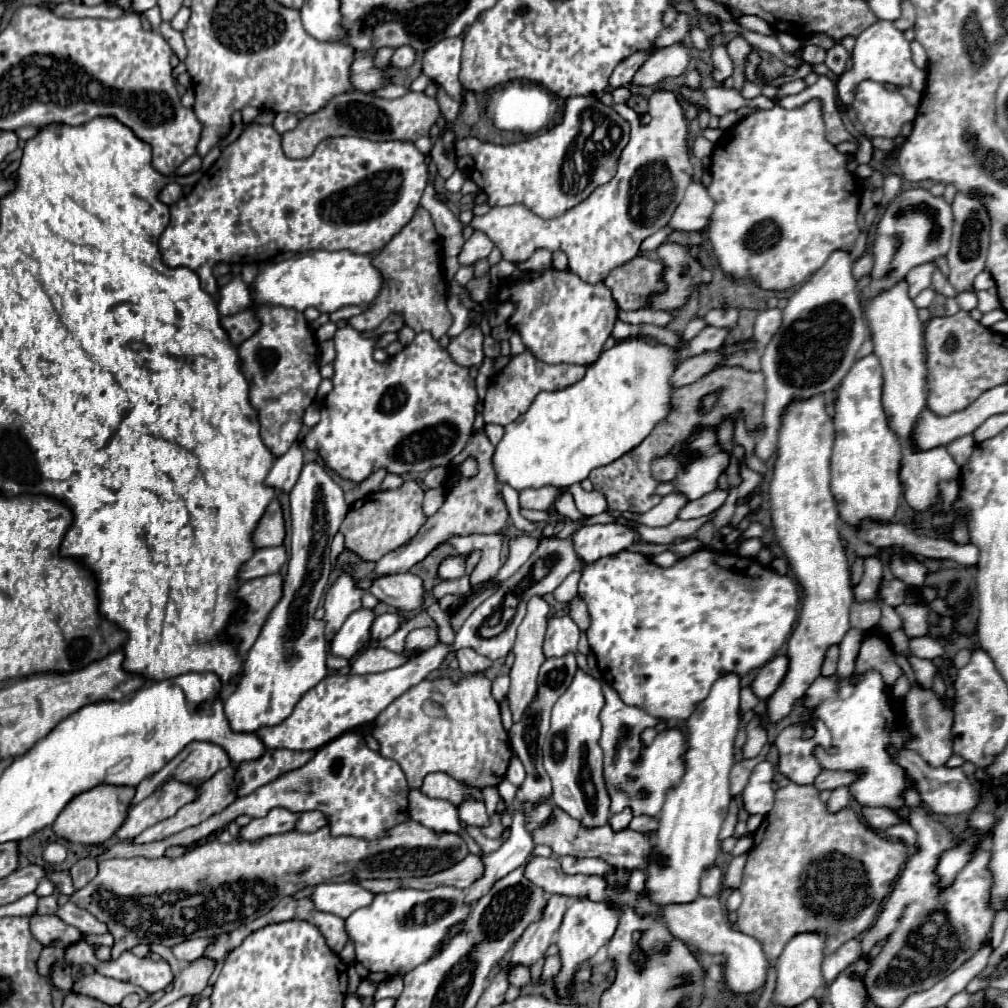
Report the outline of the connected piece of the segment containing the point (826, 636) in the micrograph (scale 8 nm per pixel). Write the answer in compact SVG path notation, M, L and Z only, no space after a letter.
M825 394L793 400L781 414L777 436L777 458L773 464L773 480L769 484L771 518L775 540L783 548L791 570L803 586L803 606L797 626L787 642L789 672L779 690L769 698L767 718L779 722L799 702L799 694L807 690L807 682L821 674L827 646L839 644L851 628L849 608L853 602L849 564L839 538L839 512L831 494L829 458L835 440L833 422L825 410Z

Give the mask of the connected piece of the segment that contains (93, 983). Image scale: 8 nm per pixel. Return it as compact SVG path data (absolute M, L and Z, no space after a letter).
M89 974L89 976L83 976L81 980L77 980L73 984L73 992L77 994L83 994L83 996L91 996L91 998L97 998L109 1006L113 1004L121 1004L121 1000L128 994L137 992L141 1001L145 1001L150 995L145 995L143 989L135 984L125 984L121 980L115 980L115 978L107 978L103 974Z

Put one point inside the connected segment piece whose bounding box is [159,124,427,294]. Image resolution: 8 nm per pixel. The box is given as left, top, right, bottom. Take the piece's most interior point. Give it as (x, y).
(268, 204)

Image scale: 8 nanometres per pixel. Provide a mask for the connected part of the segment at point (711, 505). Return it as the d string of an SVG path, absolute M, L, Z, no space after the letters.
M715 490L715 492L703 496L703 498L695 500L695 502L687 502L677 518L691 520L691 518L701 518L701 516L713 514L713 512L717 512L725 504L727 496L729 496L729 490Z

